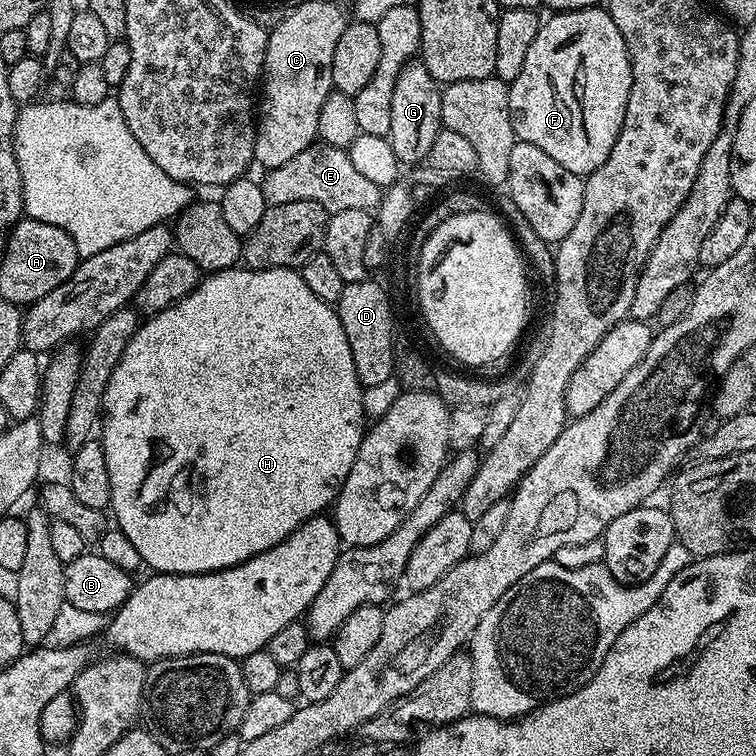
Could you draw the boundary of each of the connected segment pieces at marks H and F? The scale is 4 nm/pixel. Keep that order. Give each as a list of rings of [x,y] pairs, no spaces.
[[[237,266],[205,275],[201,279],[200,285],[190,294],[186,294],[186,298],[182,298],[174,306],[170,306],[158,314],[147,317],[141,323],[134,334],[134,338],[130,338],[130,342],[126,346],[118,366],[114,366],[114,374],[110,374],[110,382],[106,382],[106,394],[102,398],[102,419],[98,424],[98,439],[102,450],[106,454],[106,471],[110,474],[110,512],[114,517],[115,527],[120,528],[122,534],[126,534],[126,538],[130,538],[130,542],[134,542],[141,561],[147,567],[149,564],[152,567],[151,571],[156,574],[173,572],[179,576],[185,576],[186,574],[198,574],[199,572],[217,572],[223,568],[246,562],[250,558],[270,550],[270,546],[278,546],[278,542],[282,542],[291,532],[298,530],[298,526],[302,526],[304,520],[309,520],[311,516],[319,516],[335,505],[336,496],[346,482],[346,474],[350,474],[350,466],[354,466],[354,458],[358,454],[358,446],[362,442],[366,431],[366,417],[362,406],[363,393],[364,388],[361,385],[358,374],[354,370],[354,358],[350,354],[350,342],[346,342],[346,330],[342,330],[342,322],[338,318],[335,307],[322,302],[322,298],[315,296],[306,287],[306,282],[302,282],[297,269],[254,269],[247,266]]]
[[[607,7],[583,8],[573,12],[558,12],[541,23],[530,51],[526,53],[526,62],[522,65],[522,74],[508,84],[510,118],[516,131],[517,140],[530,142],[538,150],[546,150],[554,162],[566,166],[575,176],[587,178],[614,150],[622,122],[626,118],[626,102],[630,98],[632,85],[632,67],[622,42],[622,33],[614,26]]]

